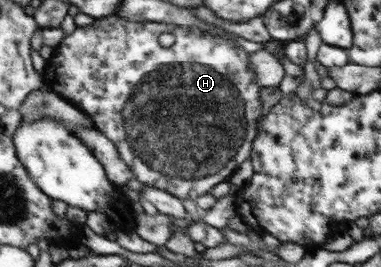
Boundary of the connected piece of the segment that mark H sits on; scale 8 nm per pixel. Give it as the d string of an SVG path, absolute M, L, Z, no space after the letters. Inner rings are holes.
M111 16L97 19L94 24L79 27L64 42L57 47L55 54L49 59L45 69L46 85L50 91L68 99L82 111L85 111L93 120L94 127L104 132L120 148L122 158L131 166L131 169L139 176L146 185L158 186L161 189L171 190L175 196L191 198L195 200L199 196L211 193L211 190L221 184L231 180L231 174L237 170L241 162L247 160L247 150L253 146L253 138L257 134L257 118L261 116L261 102L259 102L259 92L261 85L257 84L257 74L252 70L249 52L245 52L242 47L232 44L231 40L226 40L221 36L203 32L200 29L191 29L168 23L147 23L144 21L131 21L121 16ZM171 33L177 39L175 44L165 48L161 44L161 34Z

